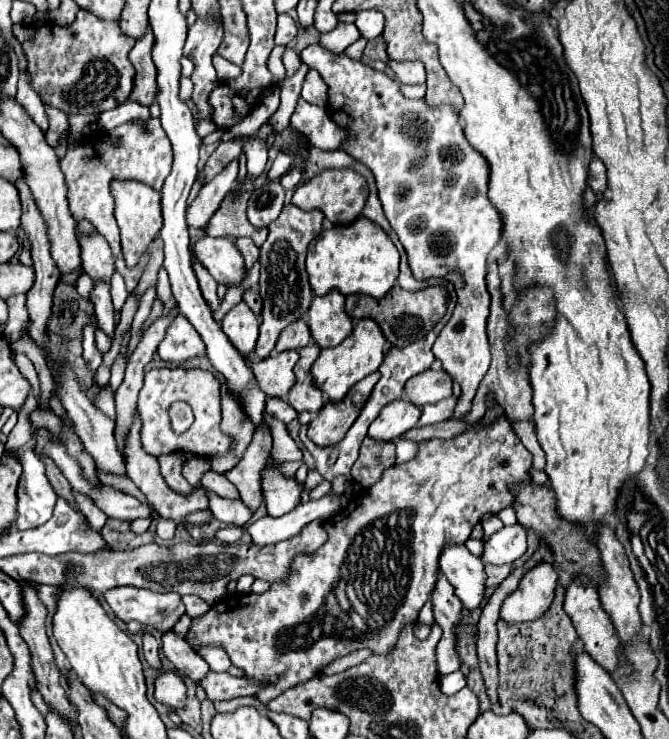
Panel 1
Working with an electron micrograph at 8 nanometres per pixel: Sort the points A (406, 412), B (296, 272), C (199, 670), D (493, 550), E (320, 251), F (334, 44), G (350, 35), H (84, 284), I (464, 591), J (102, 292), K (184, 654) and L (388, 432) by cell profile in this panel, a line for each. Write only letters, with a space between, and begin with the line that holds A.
A L
B
C K
D
E
F G
H
I
J

